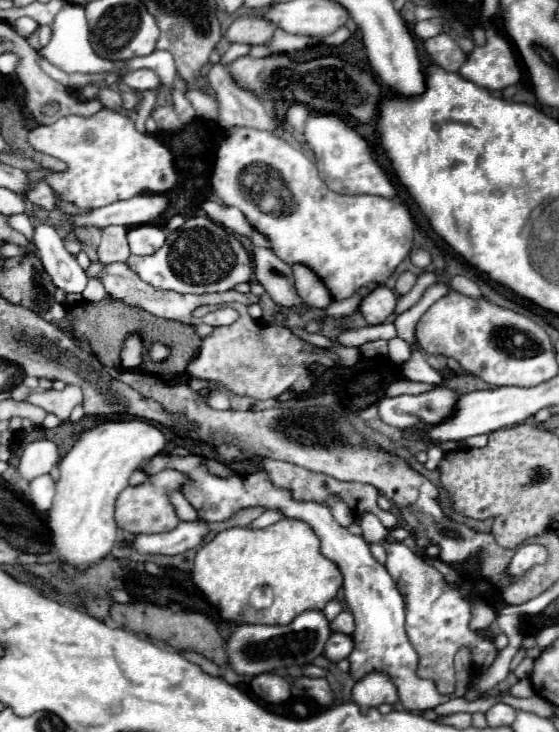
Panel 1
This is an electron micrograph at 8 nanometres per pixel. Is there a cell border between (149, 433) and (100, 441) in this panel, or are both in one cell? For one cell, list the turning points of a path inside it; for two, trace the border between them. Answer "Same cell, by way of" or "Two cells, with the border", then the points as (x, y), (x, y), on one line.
Same cell, by way of (124, 442)

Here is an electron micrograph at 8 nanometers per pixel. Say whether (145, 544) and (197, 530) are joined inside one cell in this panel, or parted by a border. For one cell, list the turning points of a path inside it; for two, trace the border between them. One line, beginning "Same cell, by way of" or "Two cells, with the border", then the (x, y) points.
Same cell, by way of (180, 532)

